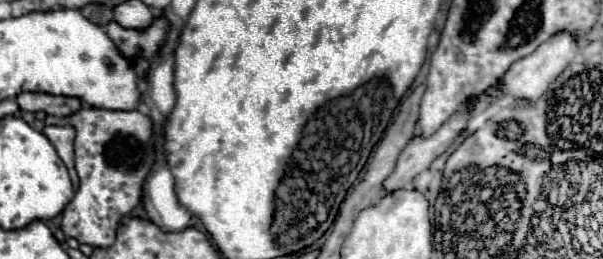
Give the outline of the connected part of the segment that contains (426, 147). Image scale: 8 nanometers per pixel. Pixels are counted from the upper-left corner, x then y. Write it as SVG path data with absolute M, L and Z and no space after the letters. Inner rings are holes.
M463 106L463 108L457 110L457 114L455 114L447 124L443 124L433 136L429 136L429 138L413 136L413 138L409 140L409 144L403 148L403 152L399 154L397 164L395 164L395 170L393 170L393 172L387 176L387 180L383 182L385 194L391 194L391 192L401 189L414 190L413 185L416 185L416 189L418 190L427 188L427 186L436 187L440 181L442 184L443 169L448 157L451 155L448 153L449 148L451 148L451 142L453 142L453 140L457 138L457 134L467 126L467 116L469 116L469 110L467 110L467 106Z

